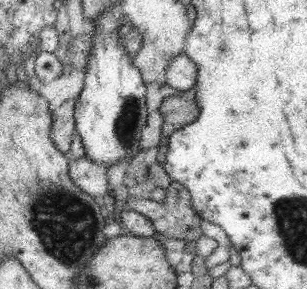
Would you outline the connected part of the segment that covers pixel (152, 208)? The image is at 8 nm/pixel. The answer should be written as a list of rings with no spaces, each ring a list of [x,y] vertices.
[[[175,182],[166,189],[163,203],[141,197],[129,197],[126,208],[153,222],[153,228],[169,238],[185,242],[195,241],[201,232],[203,218],[191,206],[191,194],[182,184]]]

